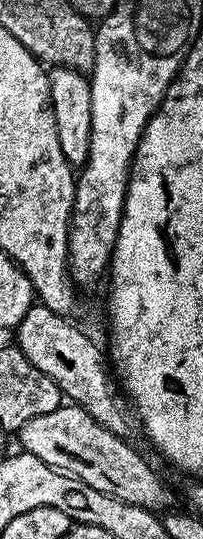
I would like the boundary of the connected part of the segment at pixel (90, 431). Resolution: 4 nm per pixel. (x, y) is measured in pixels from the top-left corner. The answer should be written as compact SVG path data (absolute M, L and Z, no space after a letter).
M63 404L55 408L55 412L27 420L19 431L19 438L20 449L24 453L43 460L43 464L62 470L64 474L83 480L83 484L91 484L91 488L99 492L107 492L107 496L115 496L127 504L154 512L165 512L172 507L169 506L173 502L172 488L153 471L152 464L132 446L132 441L103 428L103 424L99 424L95 416L81 406Z

